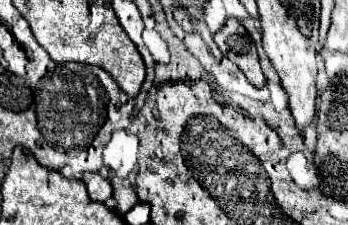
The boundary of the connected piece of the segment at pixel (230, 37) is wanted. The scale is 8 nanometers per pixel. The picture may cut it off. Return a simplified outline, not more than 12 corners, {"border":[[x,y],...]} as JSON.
{"border":[[238,19],[214,35],[254,87],[266,85],[256,45]]}

